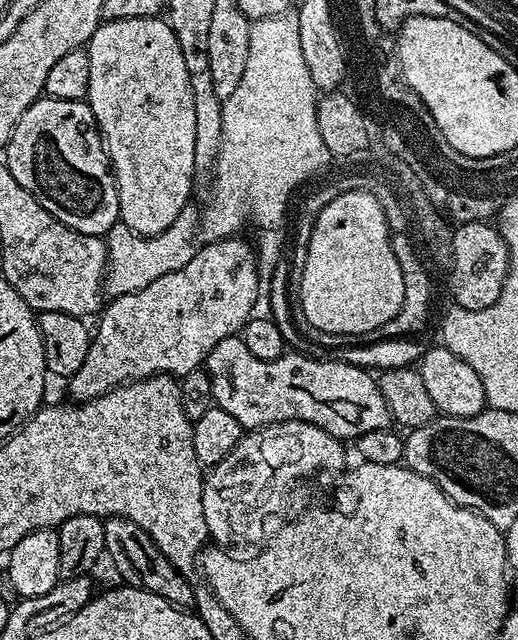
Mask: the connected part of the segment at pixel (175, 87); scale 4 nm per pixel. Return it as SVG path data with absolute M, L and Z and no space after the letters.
M143 16L125 20L104 20L88 39L86 51L90 58L90 86L86 103L92 108L96 124L100 128L100 135L104 137L104 147L116 178L120 207L119 223L134 230L139 236L157 236L172 225L174 218L178 218L178 214L182 214L182 210L193 199L192 179L197 179L198 176L194 166L194 94L190 90L190 74L186 74L186 61L183 60L182 50L178 47L178 38L174 38L174 30L164 18Z

